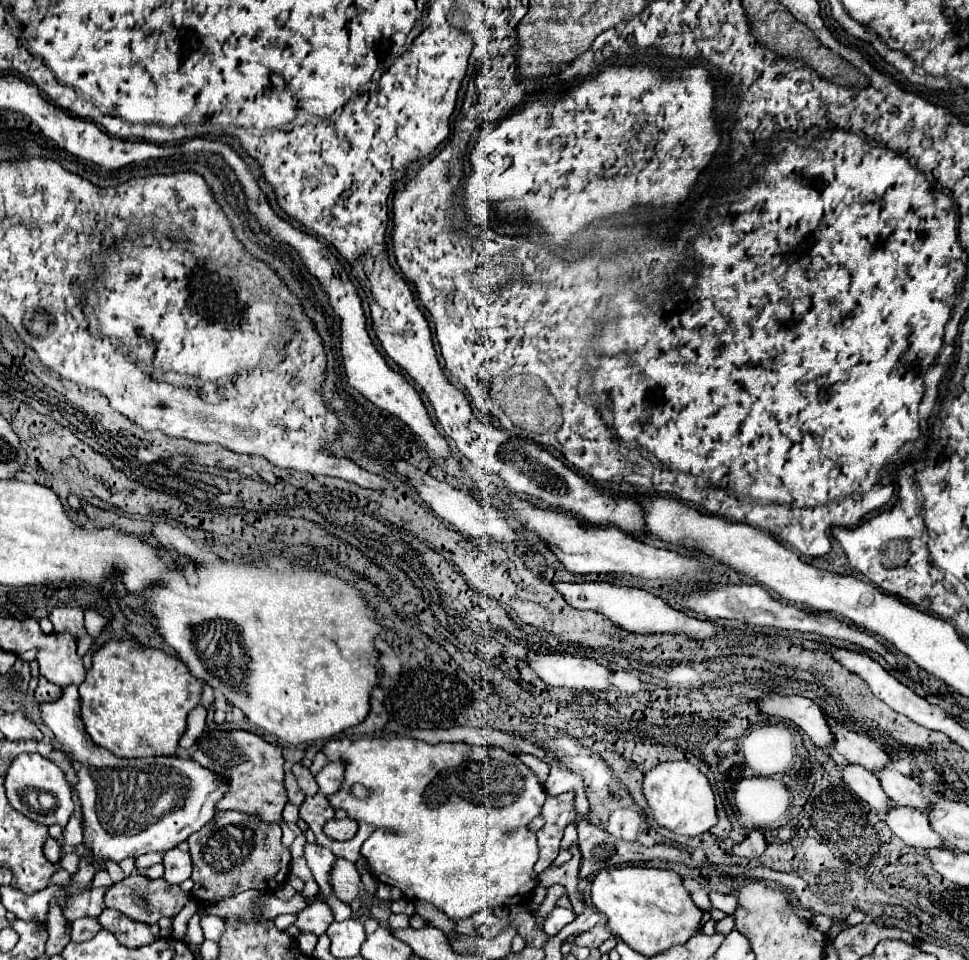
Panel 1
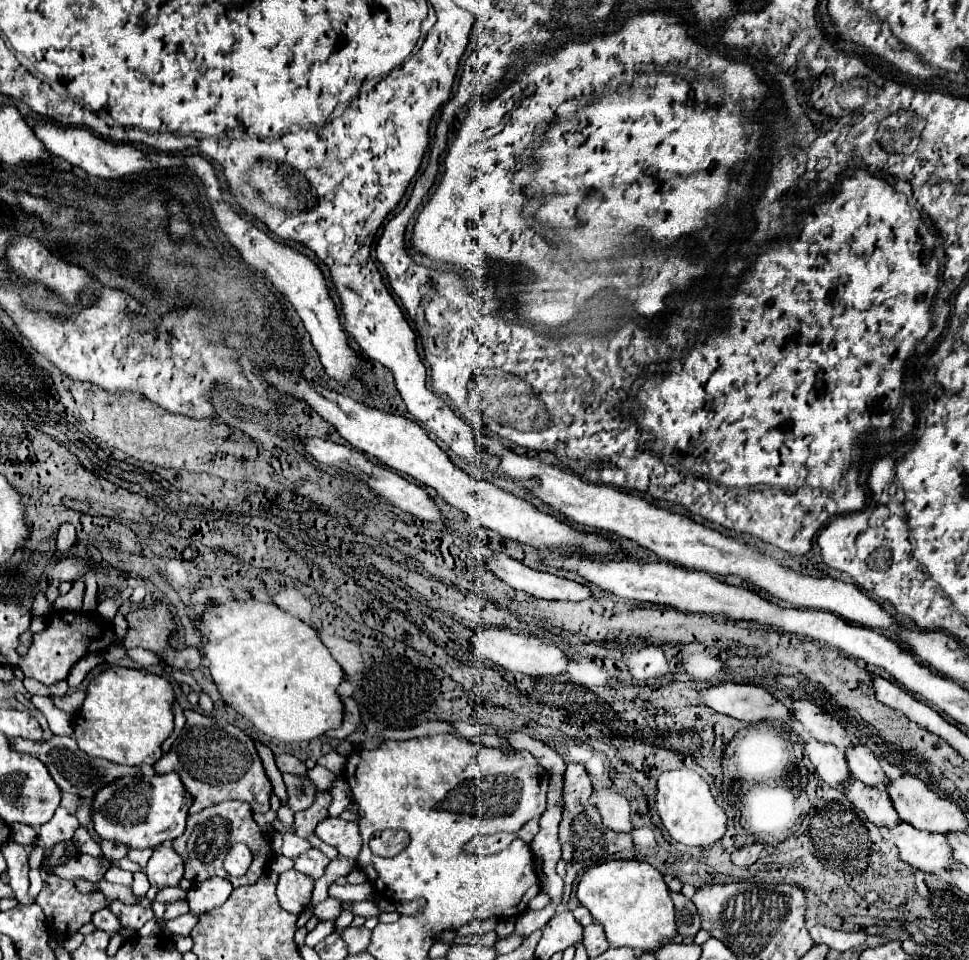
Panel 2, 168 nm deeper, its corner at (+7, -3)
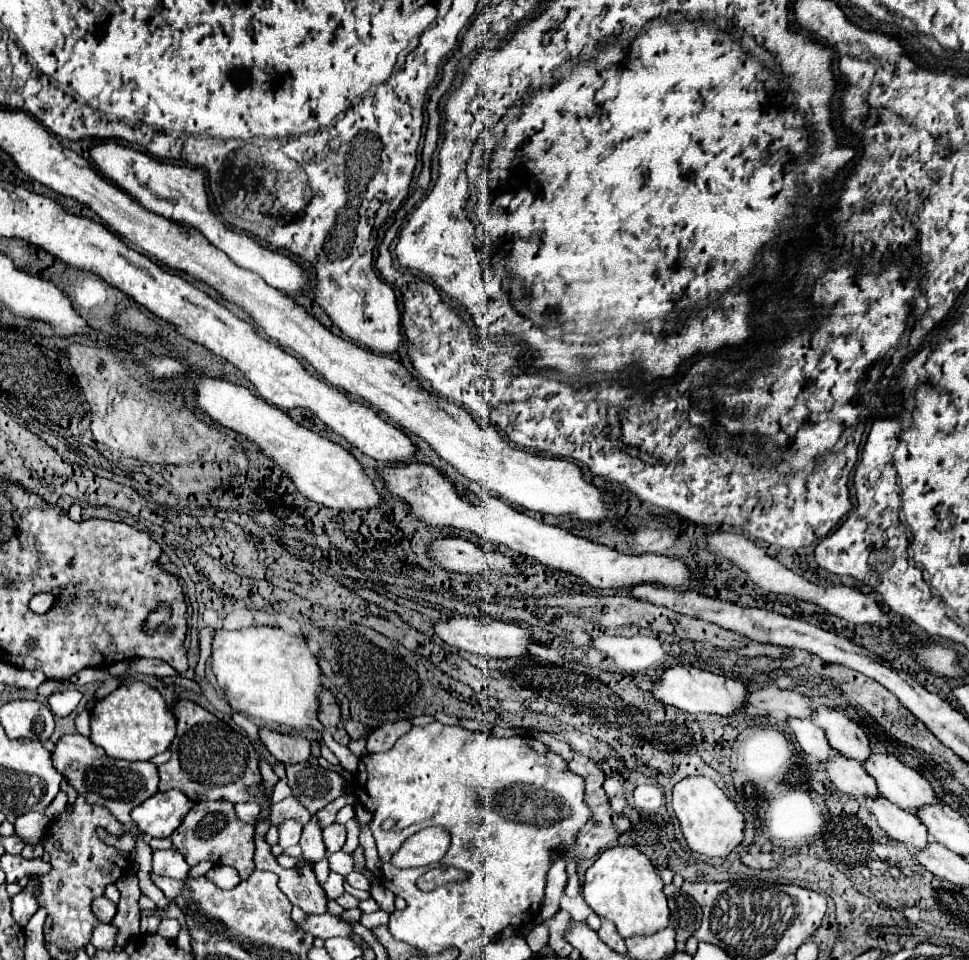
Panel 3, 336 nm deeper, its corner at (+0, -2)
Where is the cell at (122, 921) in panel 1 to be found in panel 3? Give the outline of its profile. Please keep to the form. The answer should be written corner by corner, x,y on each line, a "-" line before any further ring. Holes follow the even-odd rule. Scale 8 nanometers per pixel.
102,895
102,897
96,897
96,899
92,901
92,913
98,917
98,921
110,923
112,917
116,915
116,905

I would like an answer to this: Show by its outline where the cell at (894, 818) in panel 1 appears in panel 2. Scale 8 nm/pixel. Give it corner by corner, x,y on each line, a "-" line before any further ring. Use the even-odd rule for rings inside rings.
851,780
851,784
845,784
845,796
851,800
853,806
857,806
875,826
883,830
891,830
901,824
901,818
885,790
865,786
859,780

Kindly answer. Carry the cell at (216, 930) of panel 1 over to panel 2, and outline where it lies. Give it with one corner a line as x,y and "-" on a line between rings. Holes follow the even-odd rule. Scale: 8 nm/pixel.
185,914
185,916
179,916
179,918
175,918
175,920
169,920
169,922
165,924
165,928
171,930
173,934
189,936
191,930
197,926
197,922
199,922
197,916
193,916
193,914

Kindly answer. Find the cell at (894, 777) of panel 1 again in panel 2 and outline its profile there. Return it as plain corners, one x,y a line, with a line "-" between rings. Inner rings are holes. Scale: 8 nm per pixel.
855,746
845,752
847,754
847,764
851,774
861,780
867,786
873,788
885,788
889,786
889,778
879,766
879,760
873,756
873,752
865,746

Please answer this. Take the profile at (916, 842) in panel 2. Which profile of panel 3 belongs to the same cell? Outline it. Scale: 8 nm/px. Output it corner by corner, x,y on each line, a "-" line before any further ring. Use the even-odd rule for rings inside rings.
878,795
874,799
866,797
864,805
868,807
868,811
874,813
874,817
878,819
878,825
894,841
904,843
912,851
918,847
924,847
928,843
928,831
924,829
924,825
920,825
920,819
914,813
900,809
898,805
894,805
892,801
888,801
882,795

